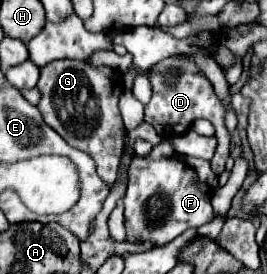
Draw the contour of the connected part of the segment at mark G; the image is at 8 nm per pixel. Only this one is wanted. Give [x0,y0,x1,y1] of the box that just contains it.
[37,61,125,185]

